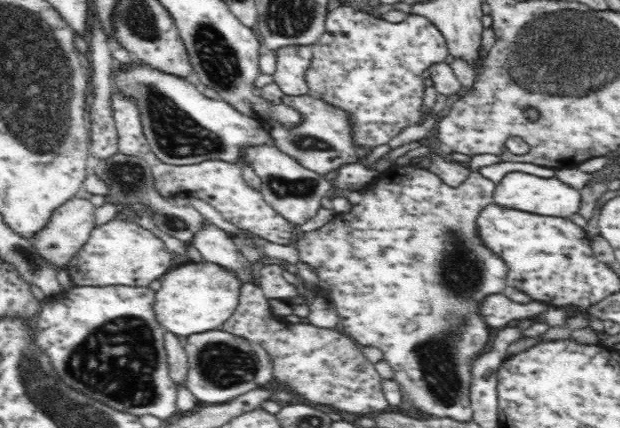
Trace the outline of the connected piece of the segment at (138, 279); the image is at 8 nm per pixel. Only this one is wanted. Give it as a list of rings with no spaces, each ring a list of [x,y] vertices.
[[[113,218],[109,223],[92,229],[88,242],[71,258],[66,270],[75,286],[149,287],[169,271],[173,256],[174,253],[151,231]]]

